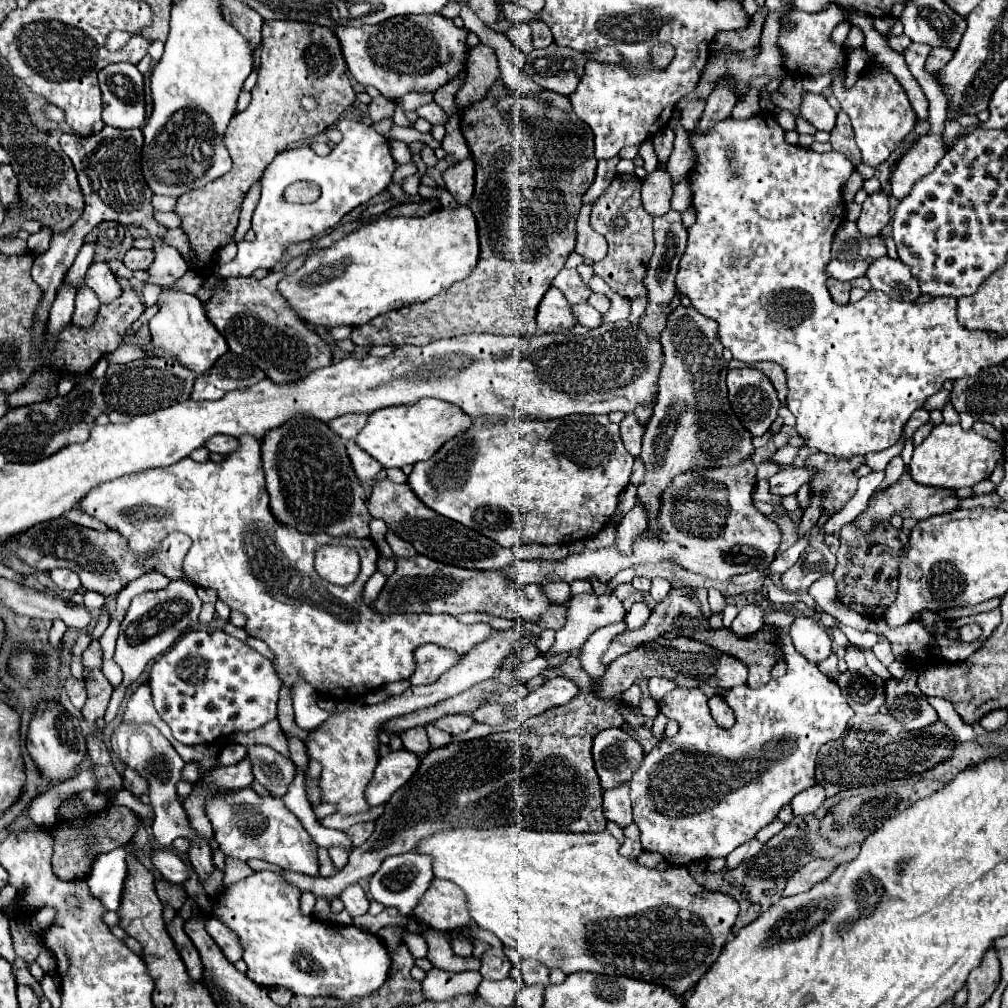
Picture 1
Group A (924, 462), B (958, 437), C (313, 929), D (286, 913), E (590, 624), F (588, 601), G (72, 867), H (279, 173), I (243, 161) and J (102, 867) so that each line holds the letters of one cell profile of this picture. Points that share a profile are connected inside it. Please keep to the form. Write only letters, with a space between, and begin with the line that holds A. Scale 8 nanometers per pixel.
A B
C D
E F
G
H
I
J

